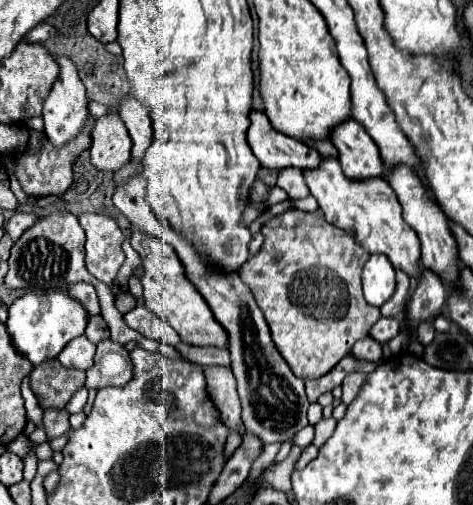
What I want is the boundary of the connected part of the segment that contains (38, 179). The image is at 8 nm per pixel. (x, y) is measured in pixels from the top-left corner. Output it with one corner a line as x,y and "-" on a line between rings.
87,128
83,132
83,136
77,136
73,142
67,144
67,148
53,148
49,142
43,144
43,148
35,154
29,154
29,152
21,152
19,154
19,166
17,166
17,178
19,178
19,184
23,188
25,194
31,194
31,196
59,196
59,194
65,194
67,189
70,189
75,182
73,166
81,155
83,150
87,150
91,146
91,140
89,140
89,134
87,134

